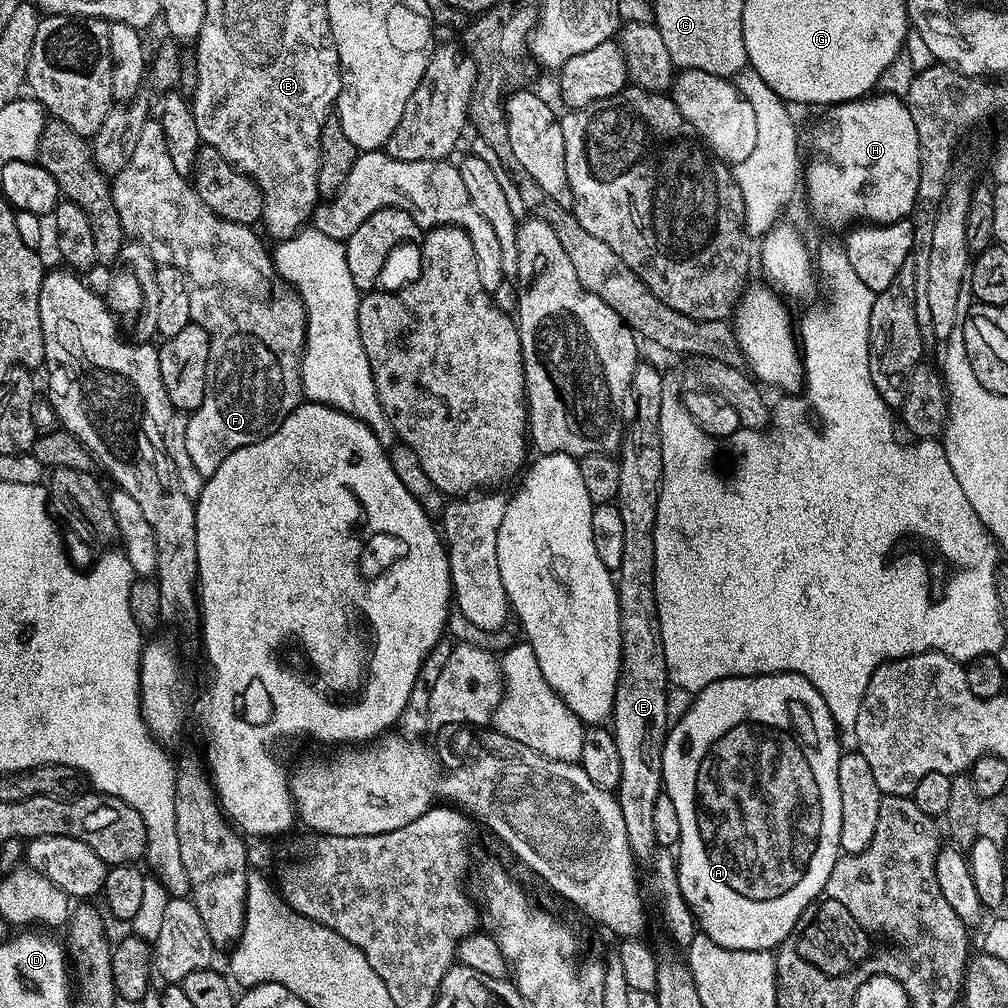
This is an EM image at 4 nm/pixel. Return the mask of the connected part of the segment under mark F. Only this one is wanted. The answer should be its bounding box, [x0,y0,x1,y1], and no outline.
[110,118,308,477]

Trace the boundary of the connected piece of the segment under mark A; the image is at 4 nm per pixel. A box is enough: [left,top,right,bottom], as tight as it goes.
[662,672,842,950]

